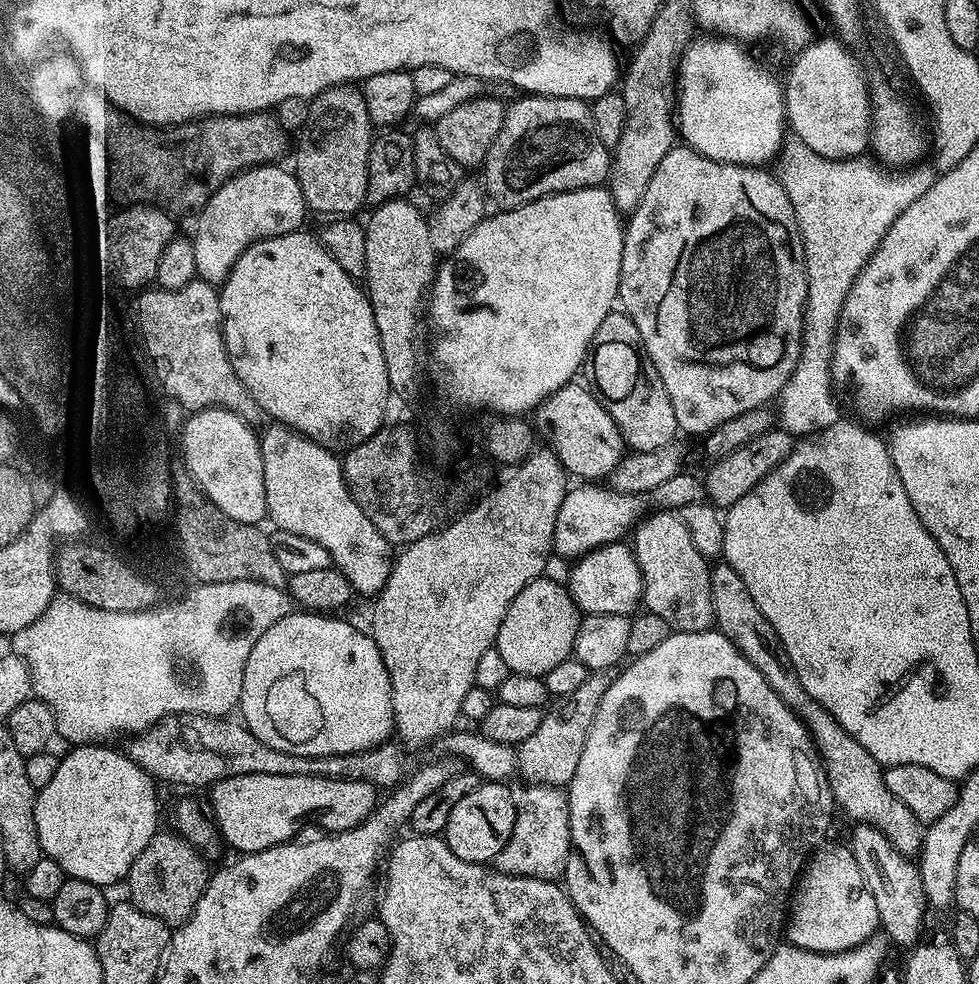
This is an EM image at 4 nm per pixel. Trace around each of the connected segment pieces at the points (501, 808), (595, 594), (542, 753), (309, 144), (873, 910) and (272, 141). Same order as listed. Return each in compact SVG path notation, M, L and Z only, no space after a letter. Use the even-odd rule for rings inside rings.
M481 782L477 788L470 790L454 810L450 810L450 818L446 822L442 839L448 843L448 849L458 858L471 864L487 865L495 861L506 846L516 821L516 800L514 792L504 782Z
M617 542L595 548L593 552L579 557L573 564L576 565L573 566L568 580L566 579L566 587L581 613L590 616L618 614L631 617L641 607L644 595L644 576L640 573L631 543Z
M616 668L589 672L586 682L582 682L582 686L574 690L574 694L559 697L541 715L538 730L534 730L534 734L530 734L530 738L526 738L526 742L522 742L516 748L519 779L528 780L524 782L529 785L541 784L551 788L564 788L571 784L574 770L578 770L578 758L582 758L582 750L590 734L590 726L598 714L598 706L617 675Z
M348 82L336 84L312 97L307 108L308 121L300 132L294 167L304 203L311 211L329 212L332 218L351 217L366 204L368 155L374 135L363 91Z
M828 842L811 853L790 897L787 943L811 952L844 952L875 937L879 928L878 906L874 906L851 847Z
M271 111L245 112L237 116L206 116L203 120L189 120L186 124L175 126L153 126L137 122L132 118L125 119L125 124L107 125L106 140L114 146L118 174L115 179L136 202L155 202L165 210L172 208L204 207L213 191L225 180L235 176L245 168L258 168L262 164L274 164L288 148L288 136L284 128L272 117ZM200 161L203 162L204 176L200 176Z

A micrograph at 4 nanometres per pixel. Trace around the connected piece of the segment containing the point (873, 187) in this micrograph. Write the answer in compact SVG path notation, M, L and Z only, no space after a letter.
M795 138L783 141L778 152L779 158L778 179L786 190L786 198L790 198L790 206L794 206L798 230L804 243L808 293L804 303L804 335L800 357L796 369L778 395L778 424L794 438L803 438L835 424L842 416L832 398L830 365L836 324L840 321L844 299L852 289L856 275L864 268L898 214L902 214L910 202L922 198L922 194L930 190L938 173L931 166L914 166L901 174L893 174L868 158L822 158L822 154L814 154L810 146Z

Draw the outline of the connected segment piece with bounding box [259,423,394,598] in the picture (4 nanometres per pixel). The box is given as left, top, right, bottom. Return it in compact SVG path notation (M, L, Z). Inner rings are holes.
M277 423L265 427L259 441L260 452L264 456L267 519L273 520L279 531L302 534L302 538L310 538L310 542L318 542L318 546L326 546L326 550L332 555L333 565L350 582L353 593L360 595L361 592L369 598L375 597L392 576L394 548L374 526L374 522L370 522L370 518L362 514L362 506L354 502L344 481L344 469L337 453L333 449L323 448L321 444L315 444L300 432Z

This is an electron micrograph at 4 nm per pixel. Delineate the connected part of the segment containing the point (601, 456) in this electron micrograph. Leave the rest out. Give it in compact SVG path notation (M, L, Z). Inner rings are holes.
M579 382L562 386L540 403L535 416L535 423L548 431L547 443L562 462L564 471L573 477L581 476L581 481L600 482L611 477L626 455L624 435L591 387L583 388Z

